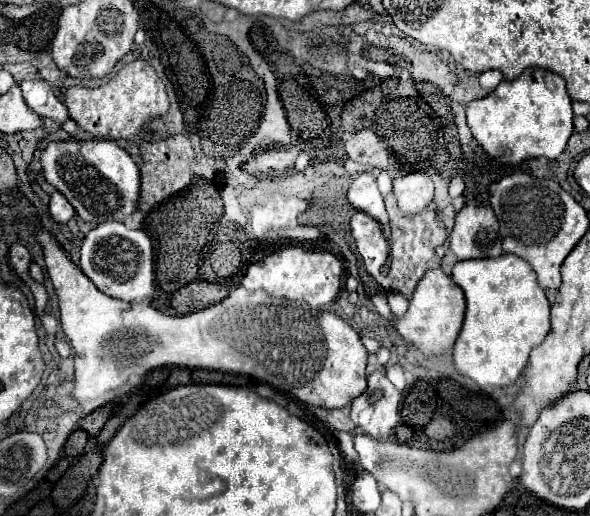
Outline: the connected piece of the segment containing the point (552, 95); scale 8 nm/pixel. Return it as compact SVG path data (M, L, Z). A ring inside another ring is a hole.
M530 68L526 72L522 72L516 80L502 80L500 86L484 96L478 98L474 102L470 102L466 106L466 118L468 118L468 126L472 130L472 136L478 140L478 144L486 150L486 154L490 158L494 158L500 164L520 164L522 160L528 158L548 158L554 160L566 146L574 126L572 126L572 100L566 92L566 82L556 76L554 72L548 70L540 70L540 68Z

